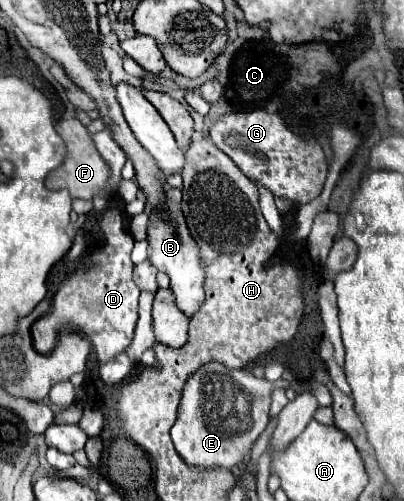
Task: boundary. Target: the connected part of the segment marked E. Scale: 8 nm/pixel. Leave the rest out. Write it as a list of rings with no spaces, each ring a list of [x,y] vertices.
[[[208,363],[200,367],[192,377],[188,377],[184,389],[182,389],[182,399],[178,407],[178,419],[172,427],[172,441],[180,457],[188,465],[200,465],[200,467],[226,467],[234,469],[244,455],[252,449],[254,441],[258,435],[266,429],[268,425],[268,411],[270,411],[270,395],[276,389],[274,383],[268,379],[256,379],[250,371],[246,369],[228,369],[222,363]]]

